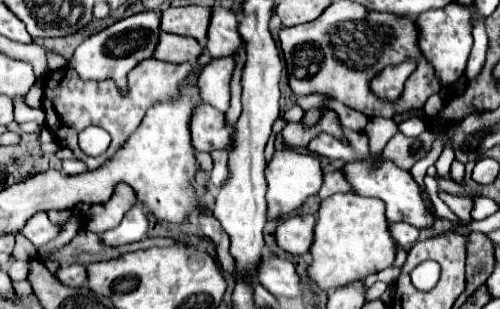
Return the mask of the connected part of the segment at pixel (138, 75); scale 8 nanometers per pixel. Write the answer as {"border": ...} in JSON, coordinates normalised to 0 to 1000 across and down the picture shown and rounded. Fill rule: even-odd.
{"border":[[[294,188],[258,233],[254,304],[242,304],[226,259],[166,265],[146,220],[122,220],[98,233],[90,252],[90,298],[86,298],[86,356],[94,369],[90,408],[110,453],[126,460],[138,485],[146,485],[146,498],[158,518],[174,531],[178,550],[186,550],[202,537],[210,511],[234,492],[234,472],[242,472],[242,460],[250,460],[250,447],[282,401],[294,350],[306,343],[306,330],[318,330],[322,317],[346,317],[346,304],[354,304],[354,278],[384,230],[386,214],[376,201],[338,207],[338,201],[314,201],[310,188]],[[174,408],[198,408],[222,434],[222,472],[194,511],[166,511],[166,492],[154,466],[154,434]]]}

